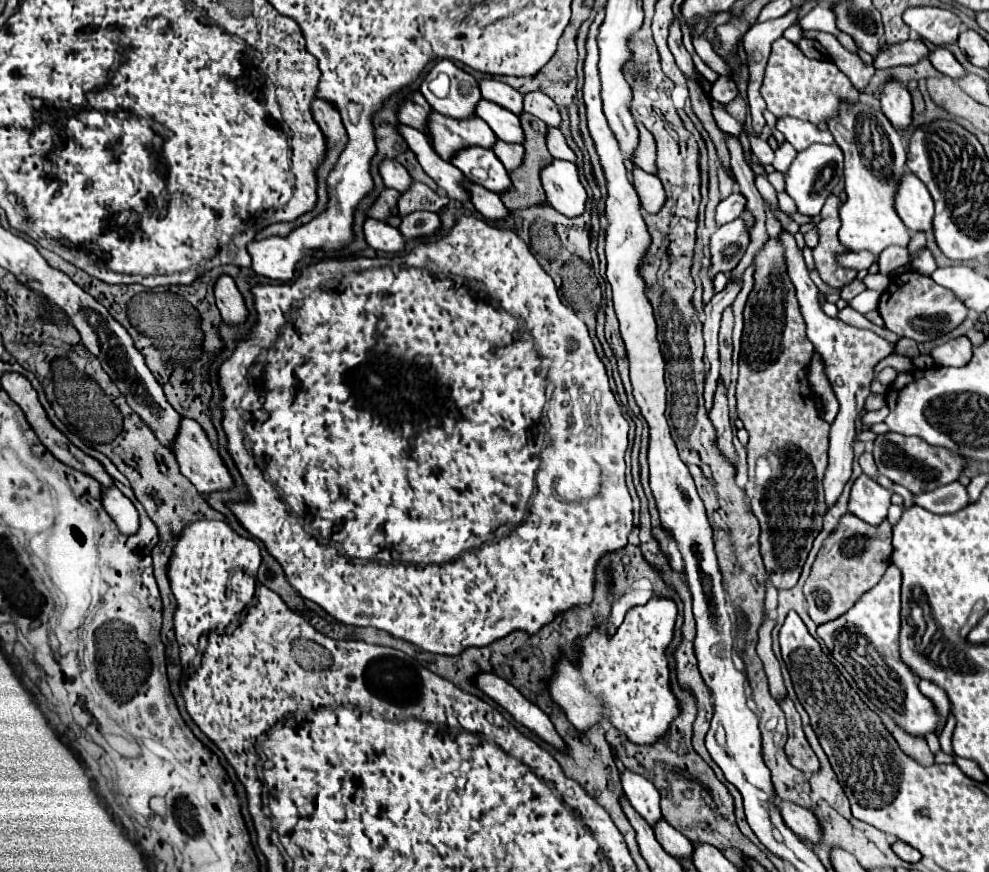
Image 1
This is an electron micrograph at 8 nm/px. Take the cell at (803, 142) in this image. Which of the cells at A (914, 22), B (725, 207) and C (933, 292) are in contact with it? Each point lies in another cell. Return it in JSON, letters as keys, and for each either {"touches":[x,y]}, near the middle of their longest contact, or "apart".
{"A":"apart","B":"apart","C":"apart"}

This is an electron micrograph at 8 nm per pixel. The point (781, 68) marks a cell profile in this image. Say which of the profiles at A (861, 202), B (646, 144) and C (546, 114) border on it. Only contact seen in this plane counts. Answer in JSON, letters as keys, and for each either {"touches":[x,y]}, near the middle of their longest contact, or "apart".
{"A":{"touches":[838,107]},"B":"apart","C":"apart"}

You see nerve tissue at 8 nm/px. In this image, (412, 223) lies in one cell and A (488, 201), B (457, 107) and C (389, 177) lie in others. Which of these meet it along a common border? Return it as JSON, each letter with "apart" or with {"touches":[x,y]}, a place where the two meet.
{"A":"apart","B":"apart","C":"apart"}

